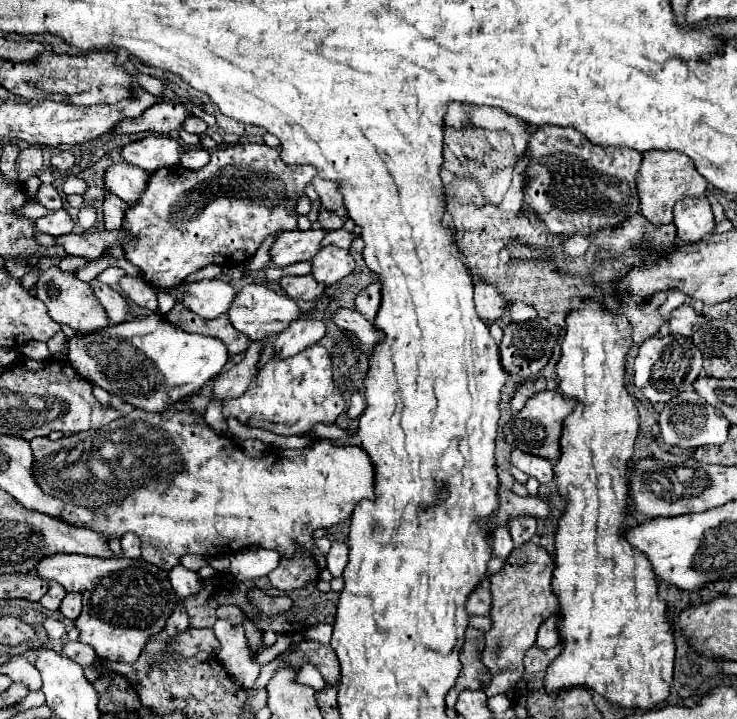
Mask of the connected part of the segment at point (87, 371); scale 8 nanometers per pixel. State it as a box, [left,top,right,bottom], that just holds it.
[68,314,228,412]

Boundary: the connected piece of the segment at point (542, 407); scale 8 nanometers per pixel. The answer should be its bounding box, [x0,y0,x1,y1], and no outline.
[504,392,576,462]

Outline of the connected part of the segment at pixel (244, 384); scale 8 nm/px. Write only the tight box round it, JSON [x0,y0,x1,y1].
[214,340,266,400]

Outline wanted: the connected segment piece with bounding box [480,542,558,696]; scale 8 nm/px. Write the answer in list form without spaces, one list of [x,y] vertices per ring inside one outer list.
[[[528,542],[512,550],[504,568],[490,578],[492,628],[484,632],[484,650],[480,656],[482,664],[492,674],[490,686],[484,689],[488,696],[502,694],[512,686],[516,686],[516,682],[524,674],[522,658],[526,650],[534,646],[540,624],[558,612],[558,598],[552,594],[552,586],[550,586],[552,570],[554,570],[554,558],[542,546]]]

